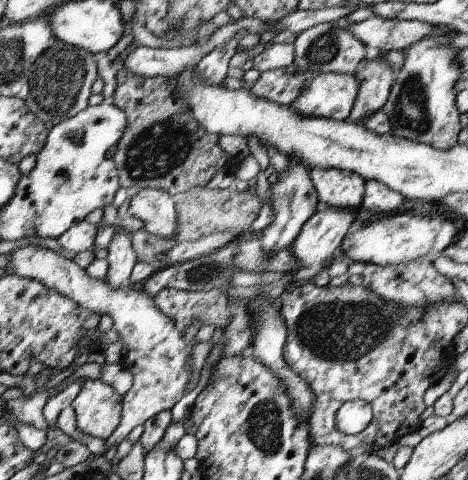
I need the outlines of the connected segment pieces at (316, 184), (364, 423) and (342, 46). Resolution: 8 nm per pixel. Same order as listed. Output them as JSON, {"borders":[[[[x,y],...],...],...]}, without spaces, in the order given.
{"borders":[[[[309,170],[311,184],[319,196],[319,202],[329,208],[357,212],[363,204],[365,180],[359,174],[343,170]]],[[[347,400],[337,410],[335,426],[343,434],[357,434],[357,432],[363,432],[369,426],[371,418],[373,418],[371,404],[367,404],[365,400]]],[[[317,24],[299,32],[293,42],[293,50],[293,64],[297,64],[301,70],[313,70],[315,74],[355,74],[355,66],[365,60],[365,44],[335,24]]]]}

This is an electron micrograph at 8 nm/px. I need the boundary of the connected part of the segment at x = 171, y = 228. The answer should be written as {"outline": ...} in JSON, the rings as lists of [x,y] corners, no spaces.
{"outline":[[[145,188],[137,192],[129,192],[127,216],[139,218],[145,230],[155,238],[175,236],[175,226],[177,226],[175,200],[165,190]]]}

